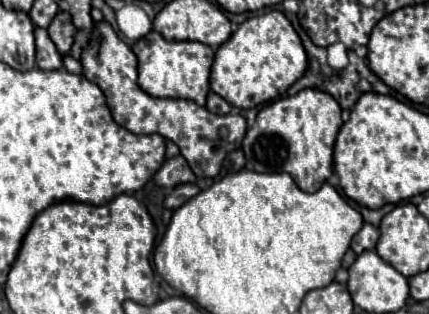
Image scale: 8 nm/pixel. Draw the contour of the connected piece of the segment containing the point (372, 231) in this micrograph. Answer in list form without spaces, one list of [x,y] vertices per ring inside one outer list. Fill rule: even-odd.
[[[364,223],[364,227],[352,239],[352,249],[354,249],[356,255],[360,255],[362,251],[374,249],[376,241],[378,241],[378,229],[372,227],[370,223]]]

